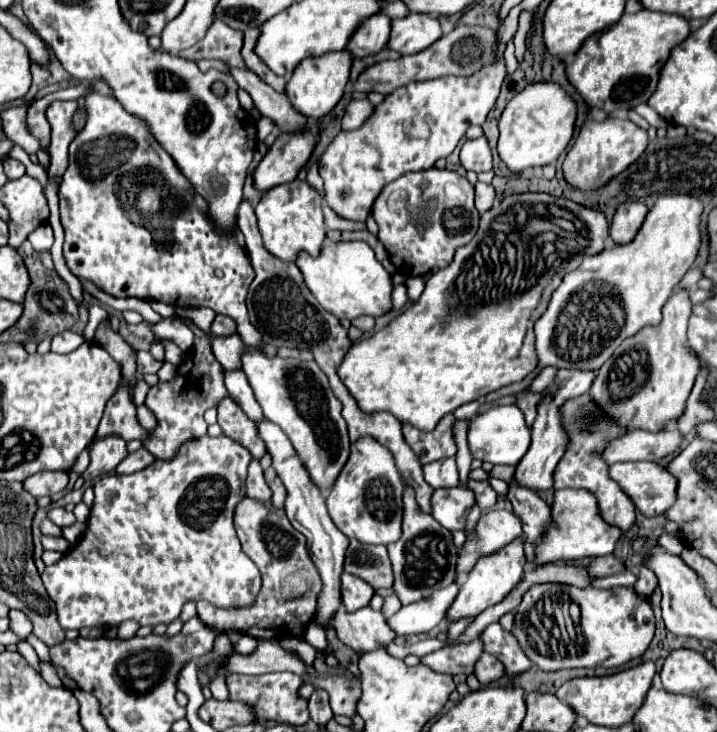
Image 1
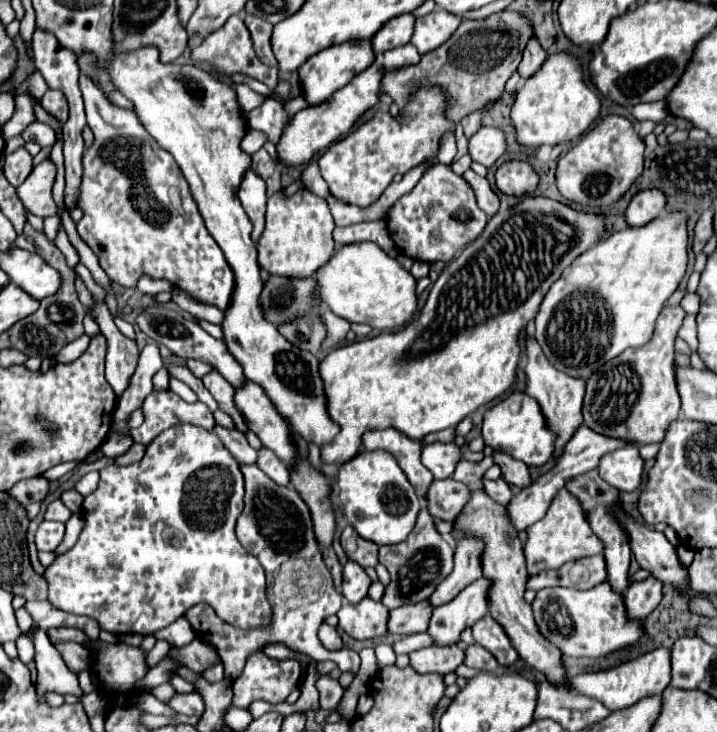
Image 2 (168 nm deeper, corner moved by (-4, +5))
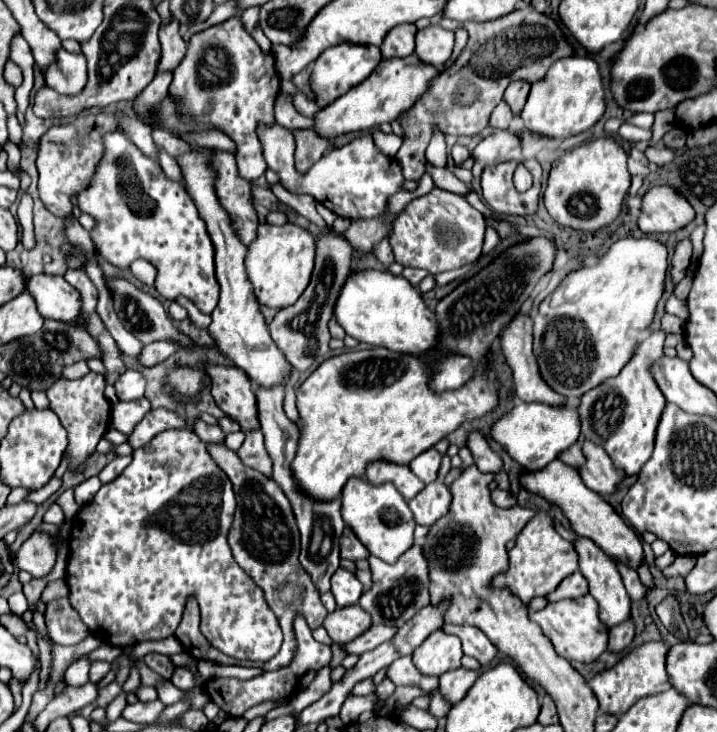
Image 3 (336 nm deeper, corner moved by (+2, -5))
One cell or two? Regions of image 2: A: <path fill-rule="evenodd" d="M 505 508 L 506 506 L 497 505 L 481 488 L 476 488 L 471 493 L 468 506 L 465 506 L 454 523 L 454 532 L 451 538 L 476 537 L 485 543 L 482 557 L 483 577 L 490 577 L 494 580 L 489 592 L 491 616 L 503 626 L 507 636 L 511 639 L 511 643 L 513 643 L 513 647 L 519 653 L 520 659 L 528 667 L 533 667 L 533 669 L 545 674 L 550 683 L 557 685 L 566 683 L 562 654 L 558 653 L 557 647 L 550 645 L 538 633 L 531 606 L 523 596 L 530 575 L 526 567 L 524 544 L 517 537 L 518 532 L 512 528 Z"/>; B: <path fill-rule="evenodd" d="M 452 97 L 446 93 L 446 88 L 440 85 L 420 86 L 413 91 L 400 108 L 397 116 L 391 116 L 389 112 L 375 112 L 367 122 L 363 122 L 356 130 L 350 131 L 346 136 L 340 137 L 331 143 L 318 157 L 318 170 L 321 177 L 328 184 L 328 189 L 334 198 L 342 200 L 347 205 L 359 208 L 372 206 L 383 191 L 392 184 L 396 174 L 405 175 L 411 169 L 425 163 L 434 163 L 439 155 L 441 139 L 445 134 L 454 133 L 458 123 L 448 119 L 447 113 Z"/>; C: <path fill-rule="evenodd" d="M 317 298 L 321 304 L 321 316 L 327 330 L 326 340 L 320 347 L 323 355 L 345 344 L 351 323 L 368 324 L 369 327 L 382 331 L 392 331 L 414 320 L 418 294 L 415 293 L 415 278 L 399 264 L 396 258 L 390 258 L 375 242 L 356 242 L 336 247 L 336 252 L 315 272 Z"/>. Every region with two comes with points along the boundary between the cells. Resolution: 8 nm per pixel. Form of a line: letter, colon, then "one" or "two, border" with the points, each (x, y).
A: one
B: one
C: two, border (321, 306), (327, 306), (350, 323)

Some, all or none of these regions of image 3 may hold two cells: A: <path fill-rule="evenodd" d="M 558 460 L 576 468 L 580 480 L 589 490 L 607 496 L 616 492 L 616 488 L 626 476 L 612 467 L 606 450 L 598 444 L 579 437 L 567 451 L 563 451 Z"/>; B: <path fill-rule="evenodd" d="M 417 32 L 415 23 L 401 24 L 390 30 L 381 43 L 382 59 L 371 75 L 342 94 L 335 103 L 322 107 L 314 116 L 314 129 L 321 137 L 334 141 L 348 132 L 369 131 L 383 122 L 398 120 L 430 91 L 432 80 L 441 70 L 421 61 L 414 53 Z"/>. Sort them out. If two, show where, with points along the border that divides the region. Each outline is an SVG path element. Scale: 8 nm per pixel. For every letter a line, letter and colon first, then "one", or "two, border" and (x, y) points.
A: two, border (584, 439), (581, 446), (583, 462), (575, 467)
B: two, border (414, 53), (398, 56), (382, 59)

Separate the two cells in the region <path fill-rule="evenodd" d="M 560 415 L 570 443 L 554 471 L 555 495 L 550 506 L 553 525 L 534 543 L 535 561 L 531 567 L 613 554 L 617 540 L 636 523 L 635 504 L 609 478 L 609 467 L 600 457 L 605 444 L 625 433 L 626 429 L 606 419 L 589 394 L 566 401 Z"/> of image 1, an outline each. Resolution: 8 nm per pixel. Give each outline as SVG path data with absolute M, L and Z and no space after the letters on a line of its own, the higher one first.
M589 394L566 401L561 406L560 415L565 430L569 434L570 443L556 465L554 489L570 488L589 491L596 497L599 515L605 520L605 523L619 528L624 536L636 523L636 507L631 498L624 494L621 487L618 487L618 484L609 478L609 467L600 454L610 439L617 438L618 435L625 433L626 429L612 420L606 419L604 412L593 403L592 396Z
M581 489L555 490L551 508L553 525L545 529L540 540L534 543L535 561L531 567L554 562L573 563L574 560L597 558L613 554L617 540L622 536L619 528L612 527L599 515L597 499Z

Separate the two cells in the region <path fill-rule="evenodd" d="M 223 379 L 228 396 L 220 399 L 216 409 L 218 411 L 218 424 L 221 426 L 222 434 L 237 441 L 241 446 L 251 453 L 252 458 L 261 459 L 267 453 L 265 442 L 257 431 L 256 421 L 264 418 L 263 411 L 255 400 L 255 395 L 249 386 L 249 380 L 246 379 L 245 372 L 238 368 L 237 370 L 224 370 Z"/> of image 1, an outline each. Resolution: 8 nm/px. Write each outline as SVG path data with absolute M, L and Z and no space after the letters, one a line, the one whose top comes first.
M240 368L224 370L223 379L229 398L244 411L245 415L252 422L262 420L264 418L263 411L255 400L255 395L249 386L249 380L246 379L245 372Z
M229 396L220 399L216 409L222 434L246 447L252 458L259 460L267 453L265 442L261 440L261 436L257 431L256 422L252 422Z

